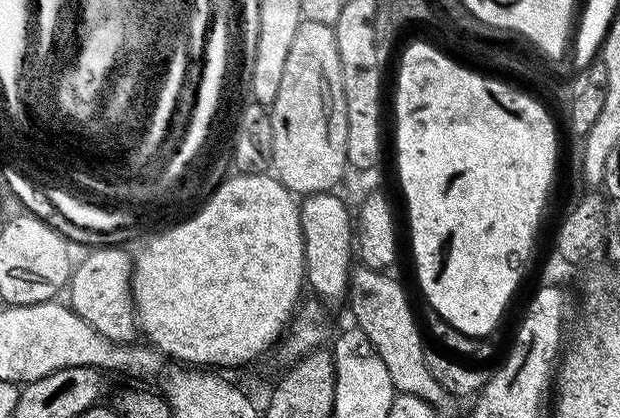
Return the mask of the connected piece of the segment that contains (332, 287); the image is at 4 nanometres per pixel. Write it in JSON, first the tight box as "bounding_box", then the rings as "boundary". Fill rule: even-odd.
{"bounding_box":[300,191,355,300],"boundary":[[[333,191],[306,195],[300,200],[305,277],[312,294],[322,300],[337,299],[349,289],[349,272],[355,257],[355,223],[351,211]]]}

